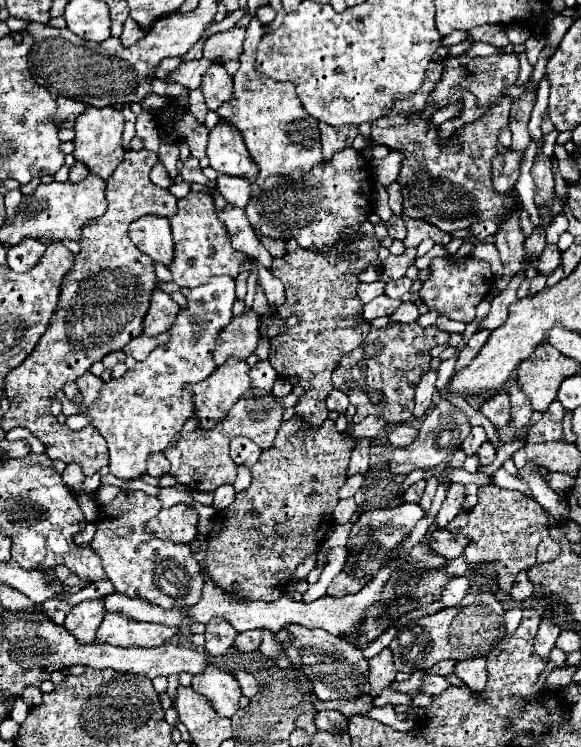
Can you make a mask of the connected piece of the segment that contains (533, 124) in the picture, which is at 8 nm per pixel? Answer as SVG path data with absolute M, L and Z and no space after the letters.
M542 77L542 83L538 85L538 93L536 93L536 103L532 109L532 117L528 123L528 131L532 139L542 139L542 131L540 125L544 121L544 113L546 113L546 105L548 105L548 79Z

